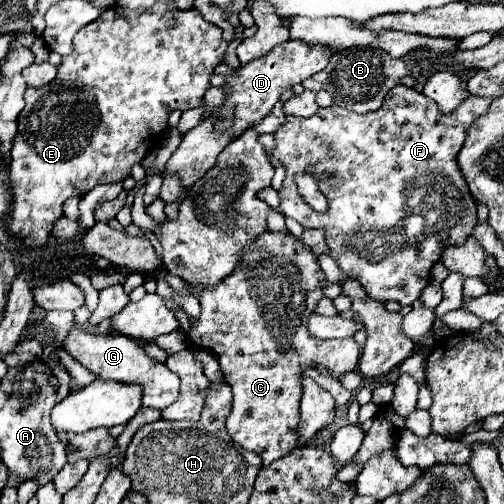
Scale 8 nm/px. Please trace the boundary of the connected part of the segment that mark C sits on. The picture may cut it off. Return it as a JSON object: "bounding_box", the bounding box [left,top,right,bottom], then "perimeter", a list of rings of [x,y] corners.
{"bounding_box":[186,231,360,467],"perimeter":[[[264,231],[242,253],[242,263],[236,273],[230,273],[220,285],[212,289],[192,289],[186,283],[190,295],[200,301],[198,319],[190,321],[186,335],[188,349],[210,351],[220,361],[220,369],[234,391],[232,413],[226,419],[228,435],[246,451],[254,451],[262,457],[264,467],[272,461],[292,453],[298,447],[298,405],[302,397],[302,373],[308,367],[324,365],[332,377],[342,377],[356,369],[360,359],[360,345],[353,337],[345,339],[316,339],[308,333],[308,317],[324,297],[326,277],[318,265],[318,257],[304,247],[300,239],[288,231]]]}

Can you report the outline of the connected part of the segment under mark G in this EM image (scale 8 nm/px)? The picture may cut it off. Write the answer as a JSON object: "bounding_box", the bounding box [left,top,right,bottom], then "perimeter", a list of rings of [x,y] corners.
{"bounding_box":[64,325,180,411],"perimeter":[[[78,325],[70,331],[70,335],[64,341],[64,349],[80,361],[86,369],[90,369],[96,377],[102,379],[114,379],[114,381],[128,381],[128,383],[140,383],[142,385],[142,405],[162,411],[170,403],[176,401],[180,391],[180,377],[172,373],[164,363],[152,359],[146,355],[144,347],[130,337],[124,335],[110,335],[110,333],[84,333]]]}

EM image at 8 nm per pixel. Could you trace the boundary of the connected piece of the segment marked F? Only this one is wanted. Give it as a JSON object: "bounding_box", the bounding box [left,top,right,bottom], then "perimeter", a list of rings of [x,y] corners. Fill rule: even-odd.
{"bounding_box":[272,85,490,305],"perimeter":[[[396,85],[388,91],[384,105],[366,115],[330,105],[318,109],[312,117],[286,117],[284,125],[274,133],[276,145],[272,149],[272,155],[286,169],[286,179],[278,191],[280,213],[306,229],[324,229],[332,259],[344,273],[354,275],[372,299],[412,305],[428,285],[430,269],[440,261],[440,253],[450,245],[464,245],[476,227],[476,201],[468,191],[456,157],[464,145],[466,129],[476,117],[486,113],[488,105],[490,99],[468,95],[458,109],[444,115],[422,93]],[[300,171],[316,177],[330,203],[326,213],[316,213],[300,197],[294,183],[294,175]]]}

